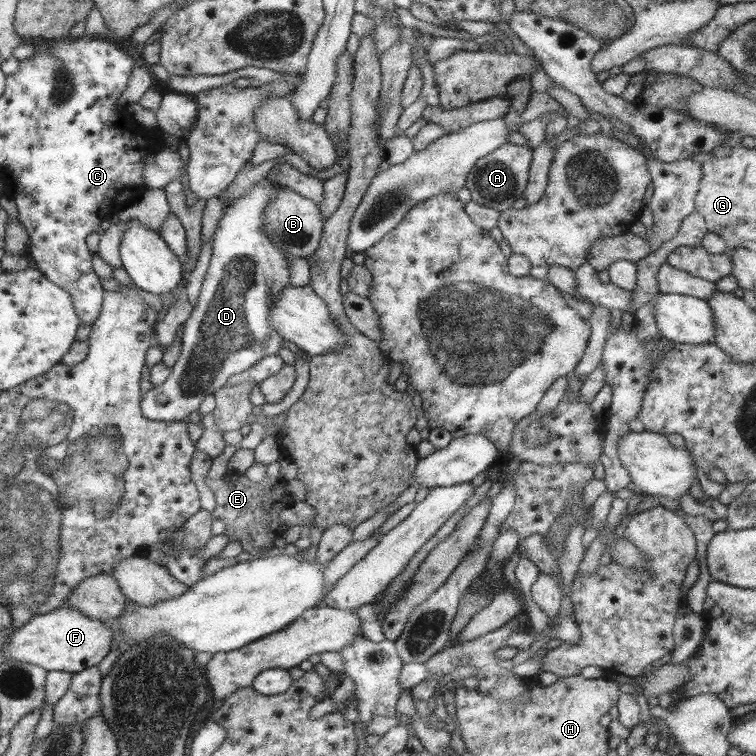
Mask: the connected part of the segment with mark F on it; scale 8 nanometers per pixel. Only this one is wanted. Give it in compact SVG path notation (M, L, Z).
M62 606L46 614L35 616L23 627L18 627L16 631L12 632L12 639L5 643L3 648L4 657L5 659L41 666L48 673L50 671L55 671L59 674L82 672L87 668L100 665L100 662L108 656L111 651L112 634L109 622L88 618L75 608Z

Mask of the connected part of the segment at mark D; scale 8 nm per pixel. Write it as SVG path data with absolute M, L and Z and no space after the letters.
M265 177L249 193L233 205L224 209L224 215L213 234L213 253L201 286L201 293L193 307L190 318L184 323L182 351L178 361L171 368L172 375L161 386L145 393L143 400L144 417L156 422L188 422L190 414L198 411L198 406L208 394L216 394L227 385L228 379L240 372L248 371L265 356L276 355L283 346L284 338L275 331L270 323L271 304L282 294L284 287L291 284L290 259L263 232L263 208L275 199L281 182Z

